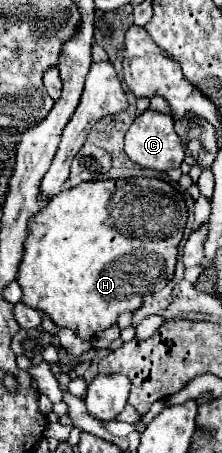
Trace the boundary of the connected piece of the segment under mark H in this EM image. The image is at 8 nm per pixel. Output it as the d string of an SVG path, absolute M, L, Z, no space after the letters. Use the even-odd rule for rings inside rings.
M118 178L118 180L90 180L90 182L82 182L80 186L74 186L70 190L60 192L56 198L52 198L52 202L48 202L48 206L44 206L36 218L32 218L30 222L30 234L24 242L24 256L22 256L22 264L20 264L20 272L18 272L18 284L22 286L24 298L22 302L42 310L44 314L48 314L58 326L66 326L72 328L80 338L92 338L94 334L110 328L116 318L122 312L136 312L142 306L142 298L146 294L152 294L156 290L162 290L166 286L166 282L172 280L174 270L176 270L176 256L178 256L178 244L182 240L184 228L186 228L186 220L188 220L188 206L186 206L186 198L182 192L178 192L176 186L172 186L170 182L162 180L162 178Z

